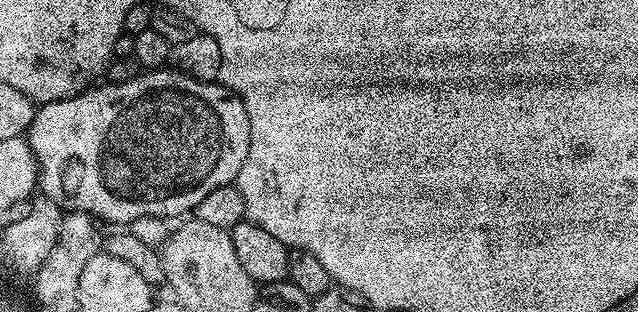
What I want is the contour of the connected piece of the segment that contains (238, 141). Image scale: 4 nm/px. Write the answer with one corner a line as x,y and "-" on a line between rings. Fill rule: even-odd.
144,71
132,81
120,84
103,82
88,88
86,92
79,92
64,100
44,104
36,111
31,127
25,133
25,139
27,145
33,150
35,163
39,166
37,184
41,192
43,188
42,195
46,199
56,206
62,206
67,212
83,212
104,225
107,223
115,224
111,226
129,226
135,220
146,216
176,218
175,216
181,215
182,212
190,213
201,202
201,198
205,198
205,194
217,190
217,186
235,184
238,181
241,166
245,166
245,158
249,154
249,118
245,114
245,106
238,96
232,94
228,88
224,88
222,83
206,84
186,76
184,72
167,71

